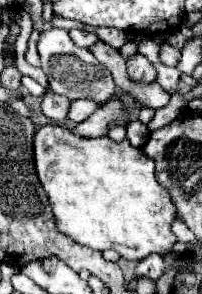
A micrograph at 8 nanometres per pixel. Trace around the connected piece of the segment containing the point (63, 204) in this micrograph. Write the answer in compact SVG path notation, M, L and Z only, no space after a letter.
M43 125L35 133L35 167L39 181L51 199L59 231L73 241L97 251L115 249L127 261L141 261L151 253L167 255L173 251L173 245L177 243L171 231L171 223L177 219L175 205L155 179L155 161L147 157L143 149L131 147L129 139L121 143L115 143L109 137L81 139L65 127Z

